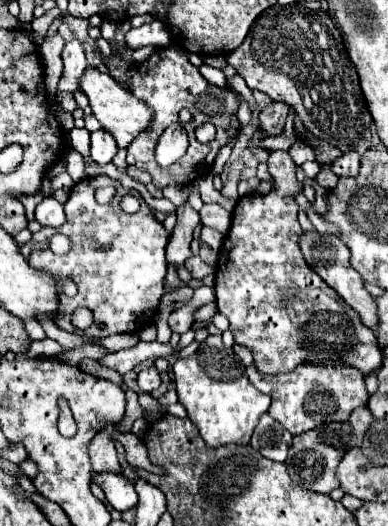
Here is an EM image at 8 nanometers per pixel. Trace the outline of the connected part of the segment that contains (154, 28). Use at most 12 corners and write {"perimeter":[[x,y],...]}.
{"perimeter":[[154,20],[126,34],[130,48],[170,44],[166,22]]}

